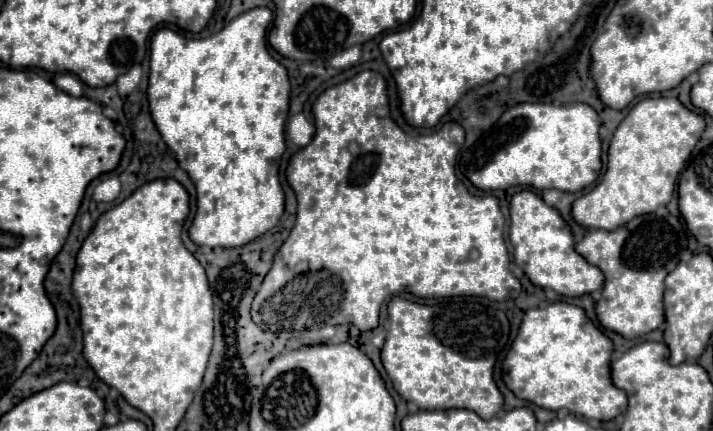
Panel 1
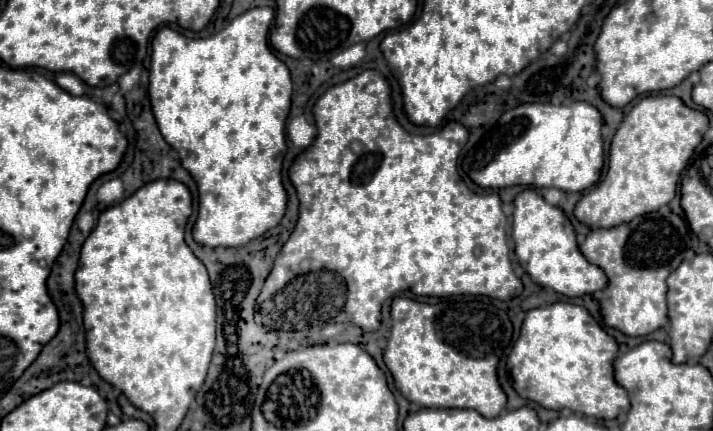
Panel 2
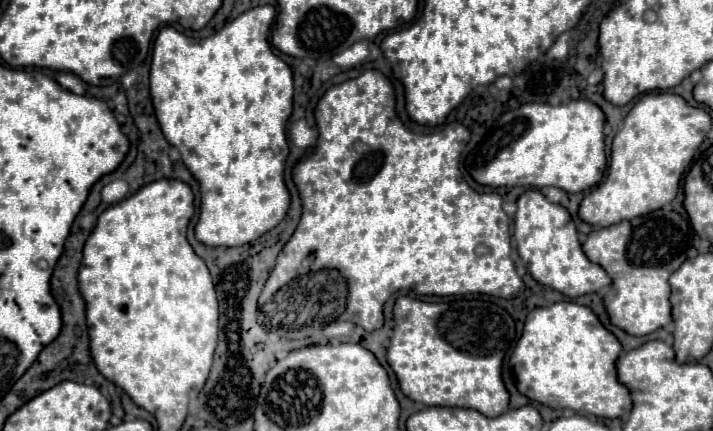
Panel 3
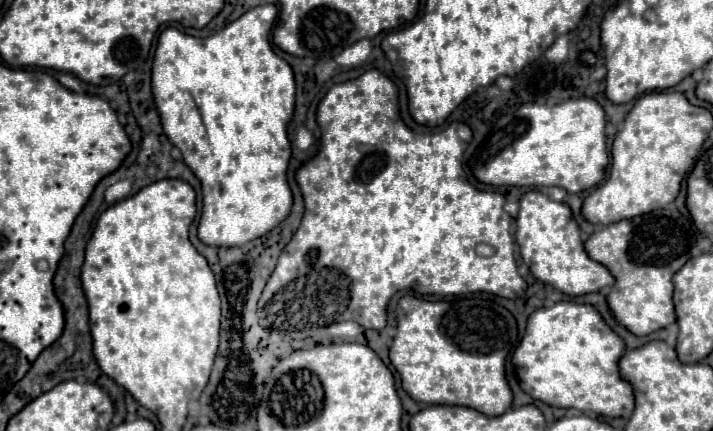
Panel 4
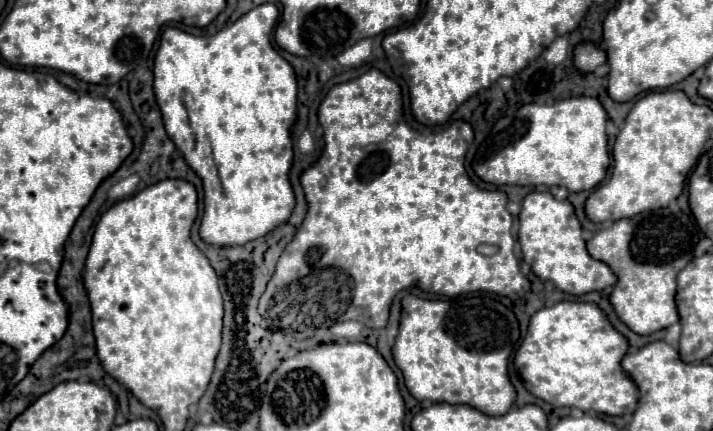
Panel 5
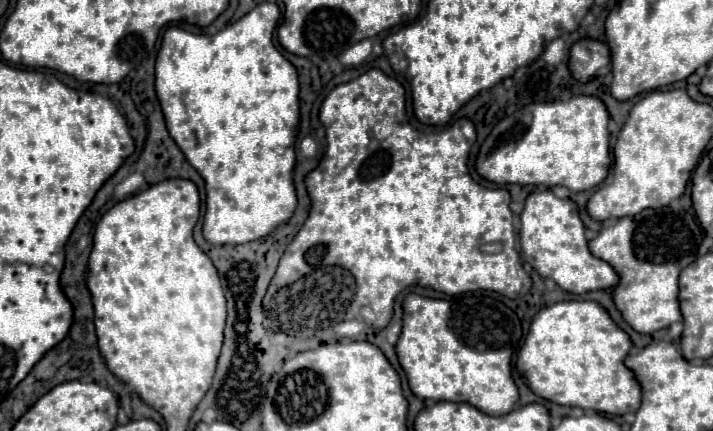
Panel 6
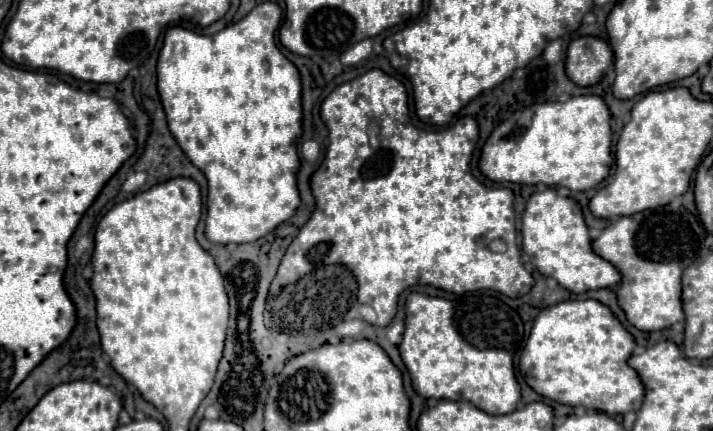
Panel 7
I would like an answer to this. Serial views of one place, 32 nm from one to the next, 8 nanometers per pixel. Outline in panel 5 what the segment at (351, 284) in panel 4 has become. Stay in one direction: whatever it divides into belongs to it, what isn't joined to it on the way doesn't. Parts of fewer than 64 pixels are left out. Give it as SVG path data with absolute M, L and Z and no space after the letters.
M376 68L368 70L366 74L362 74L356 80L334 86L328 92L328 96L322 100L320 110L318 110L318 120L324 128L326 146L322 150L322 156L318 158L318 162L302 174L302 186L304 186L310 210L308 210L306 220L298 228L296 236L282 252L278 266L276 266L276 272L274 272L272 280L268 282L268 288L260 300L260 316L262 316L264 328L280 330L296 340L310 338L318 328L330 328L332 324L342 322L342 320L358 320L370 328L384 328L388 324L388 318L390 318L390 304L392 304L394 296L400 290L406 290L410 286L418 286L422 290L444 294L444 296L458 296L464 292L486 290L486 292L496 292L500 296L508 296L512 300L524 296L530 290L530 280L520 272L520 264L518 264L518 258L514 253L516 240L512 233L512 214L506 210L506 204L508 204L506 192L482 190L466 174L464 158L466 158L468 146L474 138L472 126L464 120L456 120L451 122L448 128L436 132L436 134L420 134L420 132L412 130L404 122L402 116L404 116L404 110L402 110L400 86Z

